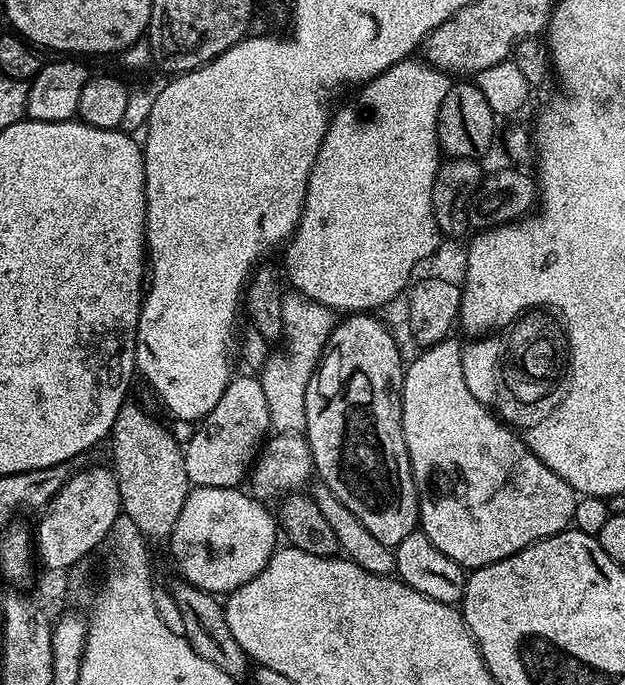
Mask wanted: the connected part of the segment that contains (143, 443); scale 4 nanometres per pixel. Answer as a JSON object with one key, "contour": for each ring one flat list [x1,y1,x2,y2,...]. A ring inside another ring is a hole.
{"contour":[[125,402,122,410,118,410,118,418,114,418,110,433,110,467,116,474,120,507,123,515,129,516,134,526,138,526,145,540,167,541,190,491,183,461,184,449,172,437,167,423,164,425,162,421,155,420,146,409,132,403]]}

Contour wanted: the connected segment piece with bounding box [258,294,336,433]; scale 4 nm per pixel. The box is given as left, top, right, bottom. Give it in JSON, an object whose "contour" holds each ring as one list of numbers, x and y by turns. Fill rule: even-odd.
{"contour":[[291,294,281,299,280,309,282,310,282,322,284,323,284,343,290,353,287,356,272,354,265,362,264,368,259,369,258,377,261,382,262,391,266,394,266,401,269,407,269,422,276,432,298,432,303,433,306,424,306,386,309,384,317,362,324,352,325,344,336,325,336,314,332,309,321,304,307,301,299,294]]}

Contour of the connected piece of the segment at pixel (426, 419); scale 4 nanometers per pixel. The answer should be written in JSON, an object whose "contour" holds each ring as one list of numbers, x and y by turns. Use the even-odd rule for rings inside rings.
{"contour":[[447,338,438,341,437,344,425,347,420,352,421,356,414,357,412,364,410,360,405,367,404,386,400,394,402,430,406,438,406,450,410,458,412,477,416,483,416,497,420,499,419,531,424,532,426,538,430,538,430,542,434,542,434,546,438,546,438,550,442,550,442,554,446,554,446,558,454,558,454,562,458,562,466,570,475,570,498,562,502,558,510,558,514,553,521,552,523,548,534,542,545,540,547,536,565,531,571,525,568,523,571,522,572,515,576,512,578,494,566,481,558,478,558,474,554,474,554,470,547,468,509,425,501,422,495,415,492,417,488,413,490,412,489,405,478,402,478,398,474,398,474,394,470,394,470,390,466,390,466,382,462,378,462,344,461,341,458,342,454,339]]}

